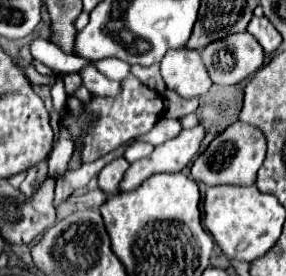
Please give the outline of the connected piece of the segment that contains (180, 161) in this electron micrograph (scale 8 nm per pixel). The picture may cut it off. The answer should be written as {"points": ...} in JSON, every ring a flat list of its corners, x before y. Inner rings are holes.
{"points":[[197,125,193,129,183,129,177,137,157,145,149,157,133,163,127,169,121,181,121,191,131,191,139,187,147,177,155,173,181,171,197,155,203,137,205,137,205,127]]}

